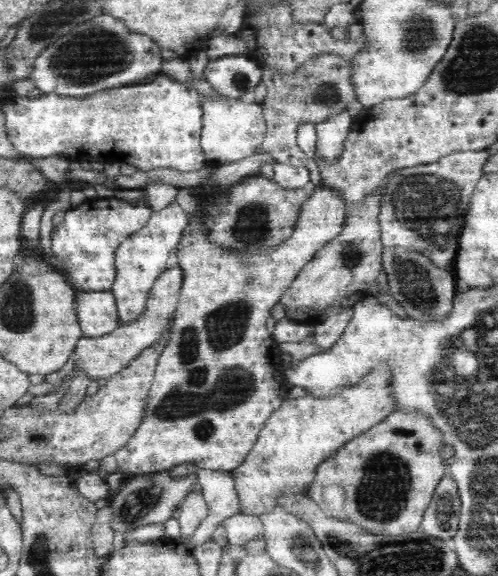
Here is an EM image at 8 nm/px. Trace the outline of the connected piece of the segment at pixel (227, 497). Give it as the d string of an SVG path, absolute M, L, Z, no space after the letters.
M198 468L196 473L197 482L202 486L201 493L209 506L209 512L194 535L190 538L181 536L179 539L179 542L186 543L190 550L210 541L220 524L240 513L240 501L231 472Z

